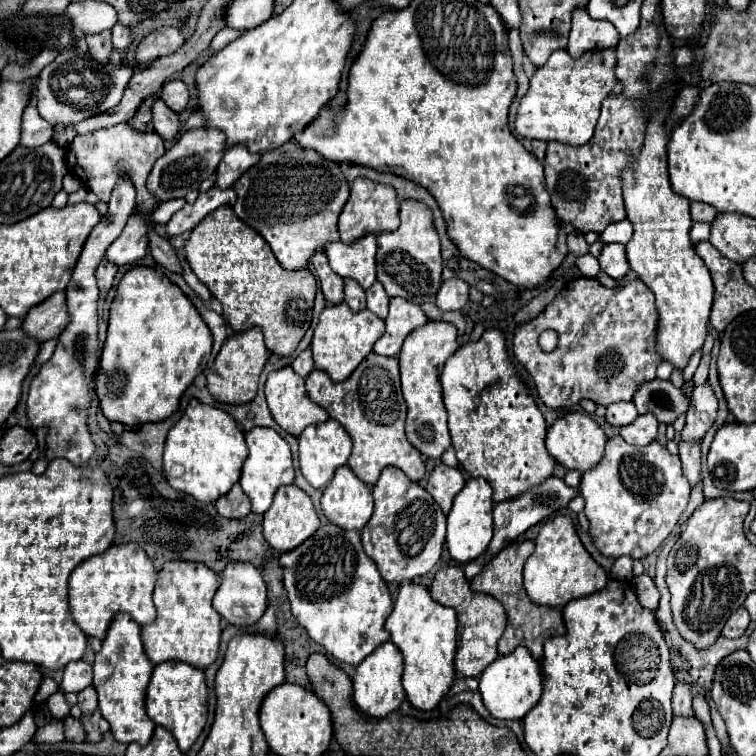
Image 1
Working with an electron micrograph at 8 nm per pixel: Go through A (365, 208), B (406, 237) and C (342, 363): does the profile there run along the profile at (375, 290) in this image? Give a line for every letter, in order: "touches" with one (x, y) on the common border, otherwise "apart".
A: apart
B: touches (384, 288)
C: touches (375, 314)

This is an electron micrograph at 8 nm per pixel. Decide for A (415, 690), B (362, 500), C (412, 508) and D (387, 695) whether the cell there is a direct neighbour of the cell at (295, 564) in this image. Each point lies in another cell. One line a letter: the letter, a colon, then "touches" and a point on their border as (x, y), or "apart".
A: touches (386, 619)
B: touches (343, 528)
C: touches (371, 559)
D: touches (371, 652)

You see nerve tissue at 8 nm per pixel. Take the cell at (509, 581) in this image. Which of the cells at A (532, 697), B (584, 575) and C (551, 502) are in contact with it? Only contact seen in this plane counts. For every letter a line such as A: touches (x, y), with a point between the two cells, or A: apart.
A: touches (525, 647)
B: touches (523, 584)
C: touches (505, 545)

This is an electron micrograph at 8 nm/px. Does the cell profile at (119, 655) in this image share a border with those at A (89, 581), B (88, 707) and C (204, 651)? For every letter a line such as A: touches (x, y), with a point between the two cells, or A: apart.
A: touches (122, 612)
B: touches (96, 695)
C: touches (144, 649)

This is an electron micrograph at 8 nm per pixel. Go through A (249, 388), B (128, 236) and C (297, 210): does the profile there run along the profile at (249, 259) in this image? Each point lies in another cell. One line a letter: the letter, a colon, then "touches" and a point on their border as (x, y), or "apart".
A: touches (262, 335)
B: apart
C: touches (265, 241)

